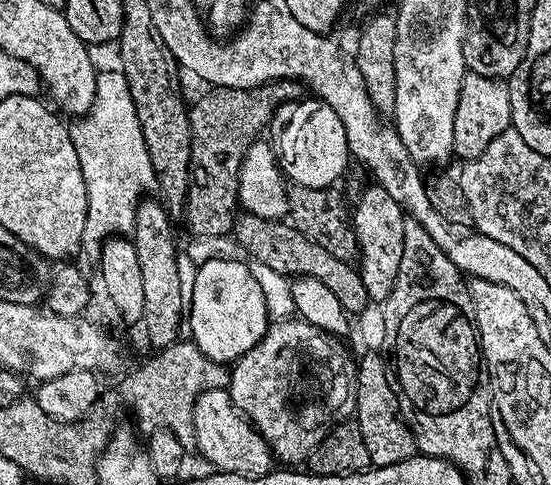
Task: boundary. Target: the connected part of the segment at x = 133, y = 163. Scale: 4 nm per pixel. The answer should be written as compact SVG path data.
M114 69L98 71L92 106L69 126L71 139L77 148L77 160L81 160L81 176L85 176L87 208L91 217L89 234L98 240L108 237L107 222L119 229L116 231L130 231L135 209L157 186L153 160L149 160L145 136L141 136L141 124L133 108L133 96L129 96L129 84L122 69Z

